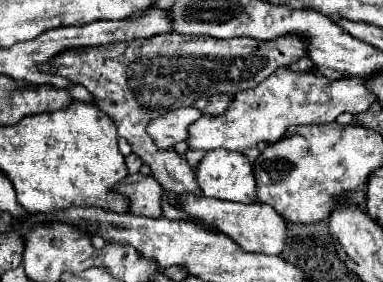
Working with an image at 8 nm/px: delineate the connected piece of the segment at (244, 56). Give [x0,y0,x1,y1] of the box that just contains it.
[39,33,303,195]

